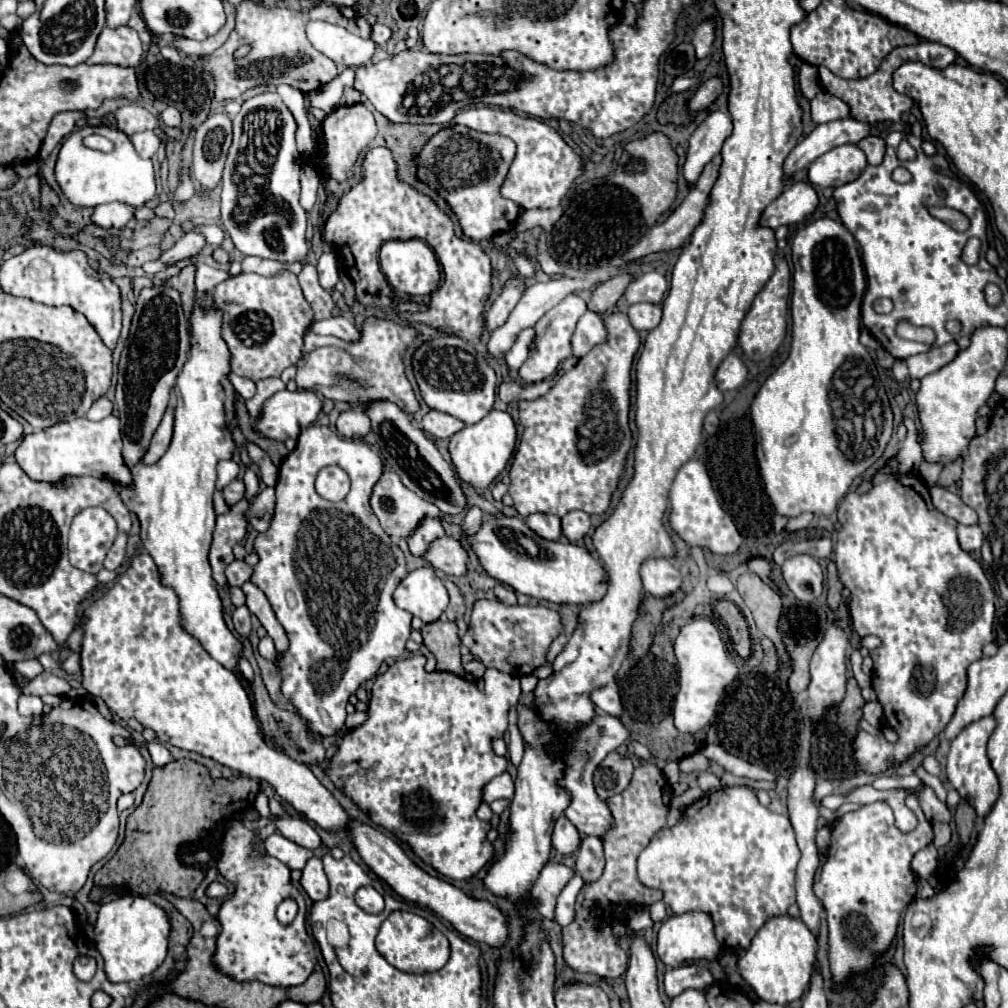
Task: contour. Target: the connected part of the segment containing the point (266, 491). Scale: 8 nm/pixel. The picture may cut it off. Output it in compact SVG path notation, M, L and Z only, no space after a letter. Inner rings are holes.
M264 487L256 497L254 501L250 503L250 509L246 513L246 519L248 523L256 529L256 531L266 531L270 527L270 521L272 521L272 513L274 513L274 489L272 487Z

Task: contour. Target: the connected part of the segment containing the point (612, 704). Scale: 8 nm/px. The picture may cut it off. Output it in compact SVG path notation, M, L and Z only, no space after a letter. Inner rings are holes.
M608 683L604 687L598 687L590 693L592 703L610 713L610 715L620 715L622 713L622 705L620 705L620 695L618 695L618 685L616 683Z

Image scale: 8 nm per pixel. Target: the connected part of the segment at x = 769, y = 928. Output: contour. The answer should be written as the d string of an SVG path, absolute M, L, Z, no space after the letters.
M792 915L768 917L762 929L752 939L752 945L738 961L740 975L752 985L756 995L768 1003L786 1005L804 995L810 985L818 953L818 937L806 927L806 923Z

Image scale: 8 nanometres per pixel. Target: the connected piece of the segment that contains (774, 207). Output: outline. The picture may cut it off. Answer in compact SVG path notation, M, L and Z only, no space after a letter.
M792 183L788 189L782 191L776 201L772 201L762 217L760 225L778 229L782 225L794 225L804 221L818 205L818 195L810 183Z

